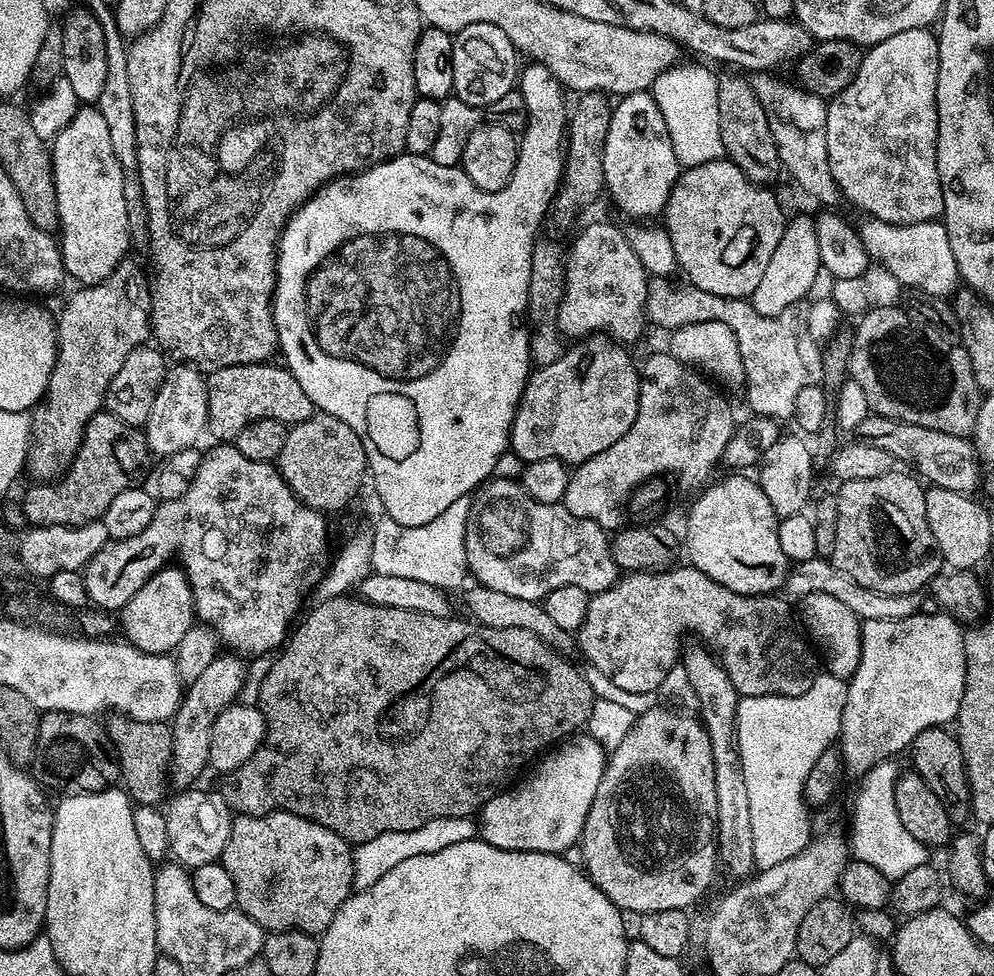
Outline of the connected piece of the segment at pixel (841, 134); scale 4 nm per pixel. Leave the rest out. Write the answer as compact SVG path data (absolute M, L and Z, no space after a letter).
M931 27L910 28L886 38L882 42L871 45L861 55L860 65L856 68L853 78L837 96L827 101L828 113L826 114L826 154L830 174L839 195L845 196L856 208L864 211L865 217L890 222L891 224L917 224L926 220L936 220L944 211L942 202L942 186L938 182L938 162L936 161L936 139L938 138L938 114L936 113L936 79L938 78L938 42L937 33Z

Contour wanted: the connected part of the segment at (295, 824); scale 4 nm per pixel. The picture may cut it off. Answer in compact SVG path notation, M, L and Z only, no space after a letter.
M269 812L267 816L241 816L237 815L232 822L230 838L224 847L224 853L220 855L219 863L226 866L230 878L234 881L234 890L236 891L236 908L244 912L248 917L265 933L275 934L277 932L306 932L309 936L319 937L334 922L334 914L346 902L354 891L354 858L352 857L354 848L347 840L344 840L334 830L326 830L326 826L318 826L318 822L307 820L301 816L295 816L293 812Z

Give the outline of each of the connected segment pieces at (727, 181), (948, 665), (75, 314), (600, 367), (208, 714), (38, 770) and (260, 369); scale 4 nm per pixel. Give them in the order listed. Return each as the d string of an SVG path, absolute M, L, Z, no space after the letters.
M727 158L693 164L677 175L676 185L672 187L662 213L662 224L674 246L679 271L688 275L685 276L687 283L698 290L725 296L728 300L751 297L786 223L786 215L772 190L748 180L746 174L742 174L742 170L738 170L738 166Z
M940 611L929 616L914 615L897 620L865 620L860 625L860 641L862 650L860 651L860 661L858 670L847 681L845 708L842 710L841 726L838 737L838 747L844 759L844 770L849 777L859 778L865 772L869 772L876 764L882 764L893 759L895 752L911 749L914 738L927 728L939 728L949 725L955 721L957 712L961 708L962 694L965 692L965 629L963 625L948 612Z
M123 262L117 266L112 274L102 282L88 287L80 286L76 288L77 292L69 298L64 304L64 309L61 310L60 316L56 320L56 361L54 362L54 370L50 374L50 382L48 389L44 391L44 396L36 405L31 413L32 418L32 442L28 445L28 458L26 461L27 475L32 475L31 478L36 482L51 482L61 476L67 468L72 464L72 460L76 456L76 451L80 448L80 443L84 437L84 427L90 422L90 418L101 411L104 406L104 395L110 386L110 382L114 382L114 374L118 374L118 369L121 368L122 362L126 362L126 354L130 354L130 350L141 347L145 343L144 339L149 339L150 336L150 313L152 310L152 293L150 291L150 280L147 275L145 277L140 273L140 268L136 264Z
M600 334L573 344L576 345L573 348L571 345L545 368L536 368L529 375L528 384L520 395L520 405L516 407L516 416L512 419L510 448L521 462L554 458L566 466L581 464L612 446L634 424L638 410L640 373L637 365L632 365L632 360L628 357L628 352L624 349L627 347Z
M217 654L210 666L199 675L192 684L187 685L183 689L182 699L180 701L180 709L176 711L176 715L170 721L172 730L172 767L170 769L170 784L176 790L188 790L197 783L196 780L203 774L204 768L209 767L208 759L210 758L210 730L214 726L214 722L218 718L218 714L222 714L222 710L226 710L231 704L237 703L236 696L246 688L246 664L239 655L236 654Z
M78 712L41 715L36 753L30 765L31 775L41 789L79 796L82 792L103 792L120 780L120 757L112 747L107 727L96 720L99 719Z
M274 363L226 366L216 372L207 373L207 431L213 432L218 438L217 441L235 441L237 434L250 426L250 422L262 418L274 418L291 426L313 416L312 403L310 398L306 398L306 390L298 386L298 378L294 378L294 374L287 367Z

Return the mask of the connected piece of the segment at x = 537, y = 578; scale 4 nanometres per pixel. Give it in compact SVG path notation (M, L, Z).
M506 477L489 478L476 489L472 496L472 509L469 512L468 530L465 534L465 558L467 567L471 575L476 575L481 585L490 590L502 590L502 594L514 594L514 598L526 598L527 600L543 601L550 590L558 590L558 586L579 586L589 594L595 594L606 590L611 584L615 584L618 579L618 569L612 557L612 545L610 536L605 529L600 528L594 522L586 518L578 518L565 510L563 503L543 504L535 500L528 491L524 489L523 483L519 479L508 479Z

